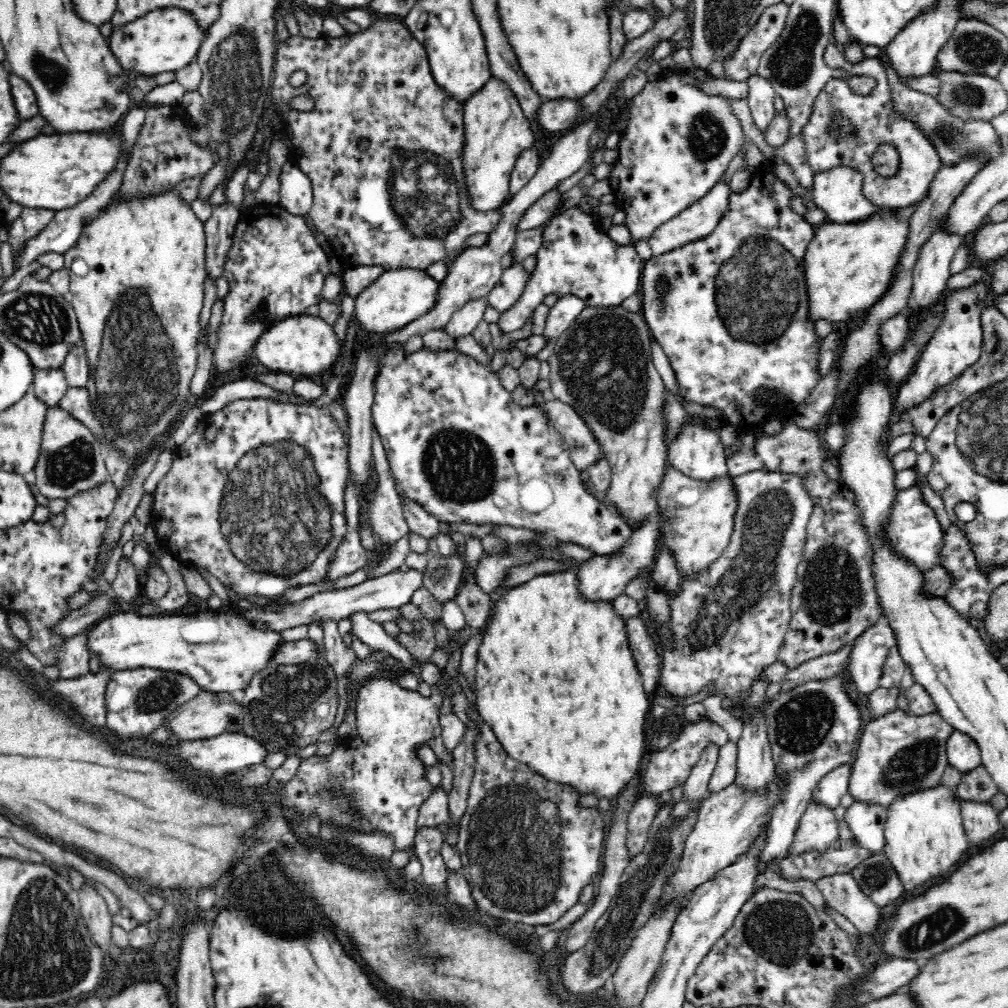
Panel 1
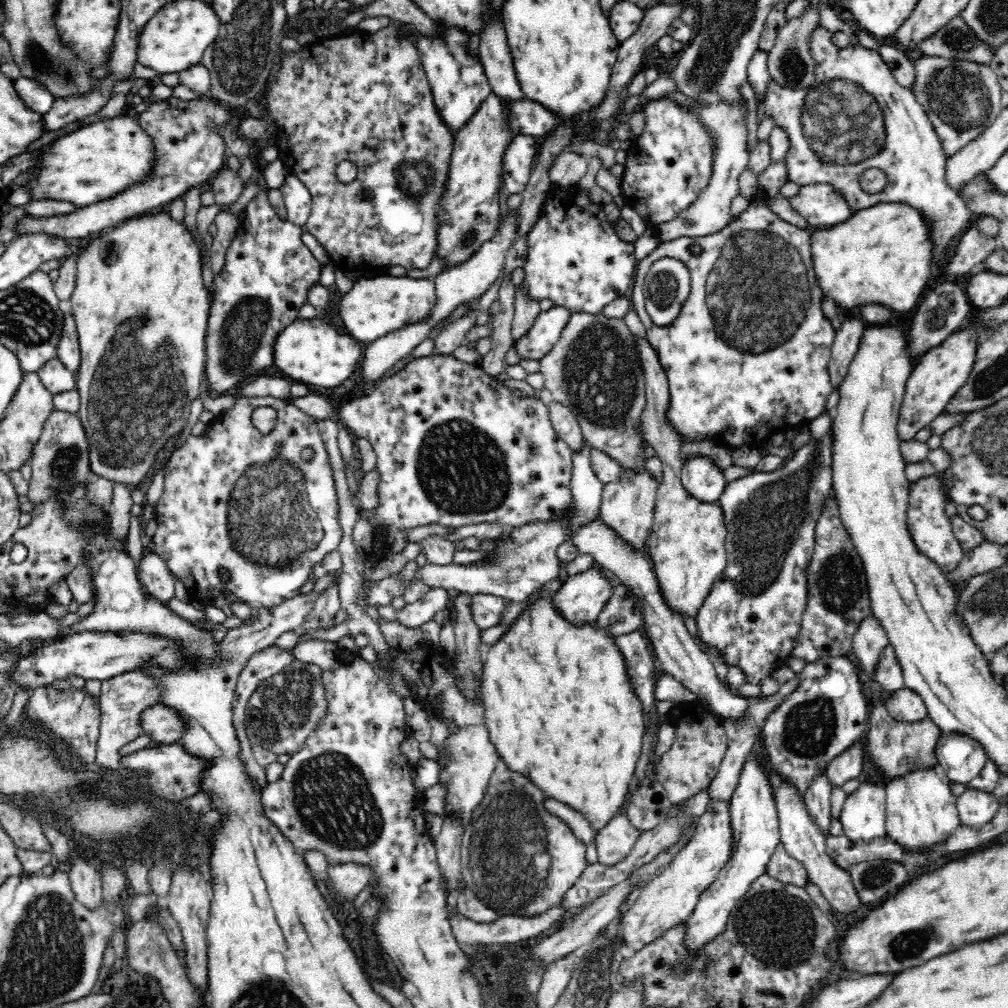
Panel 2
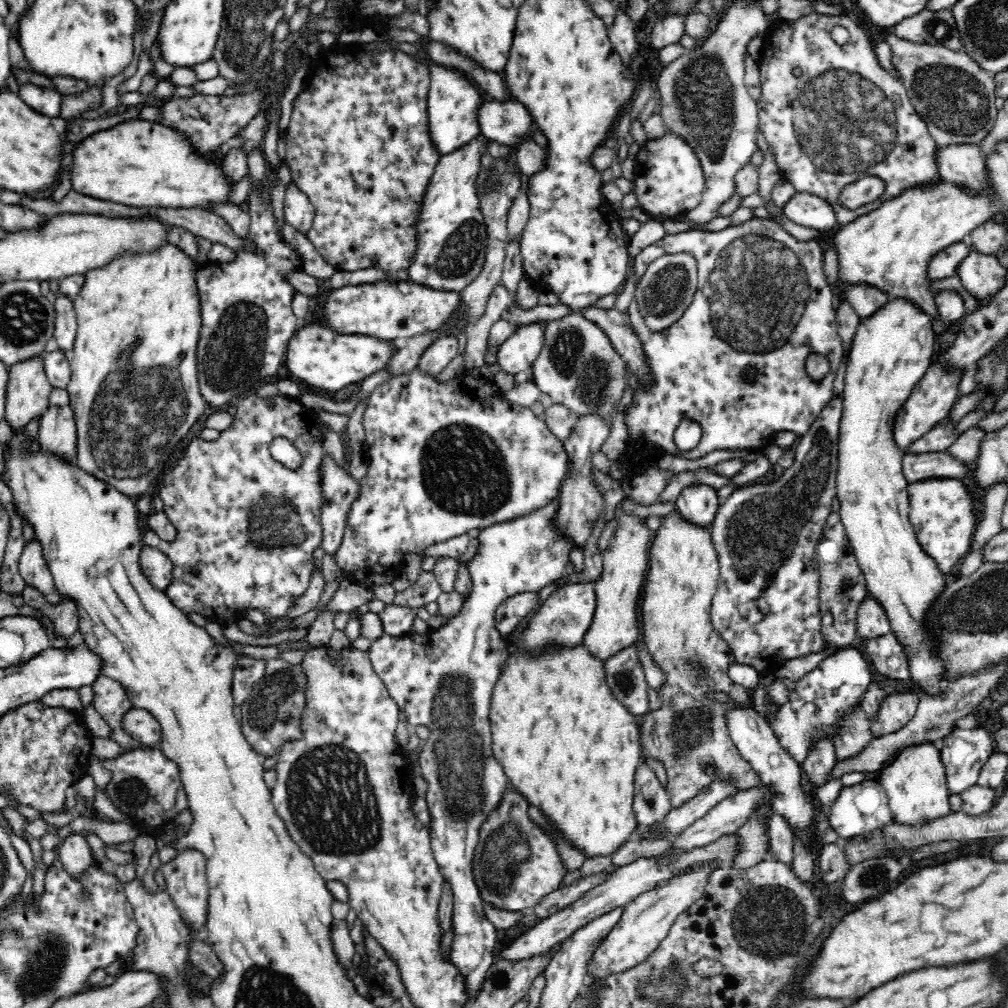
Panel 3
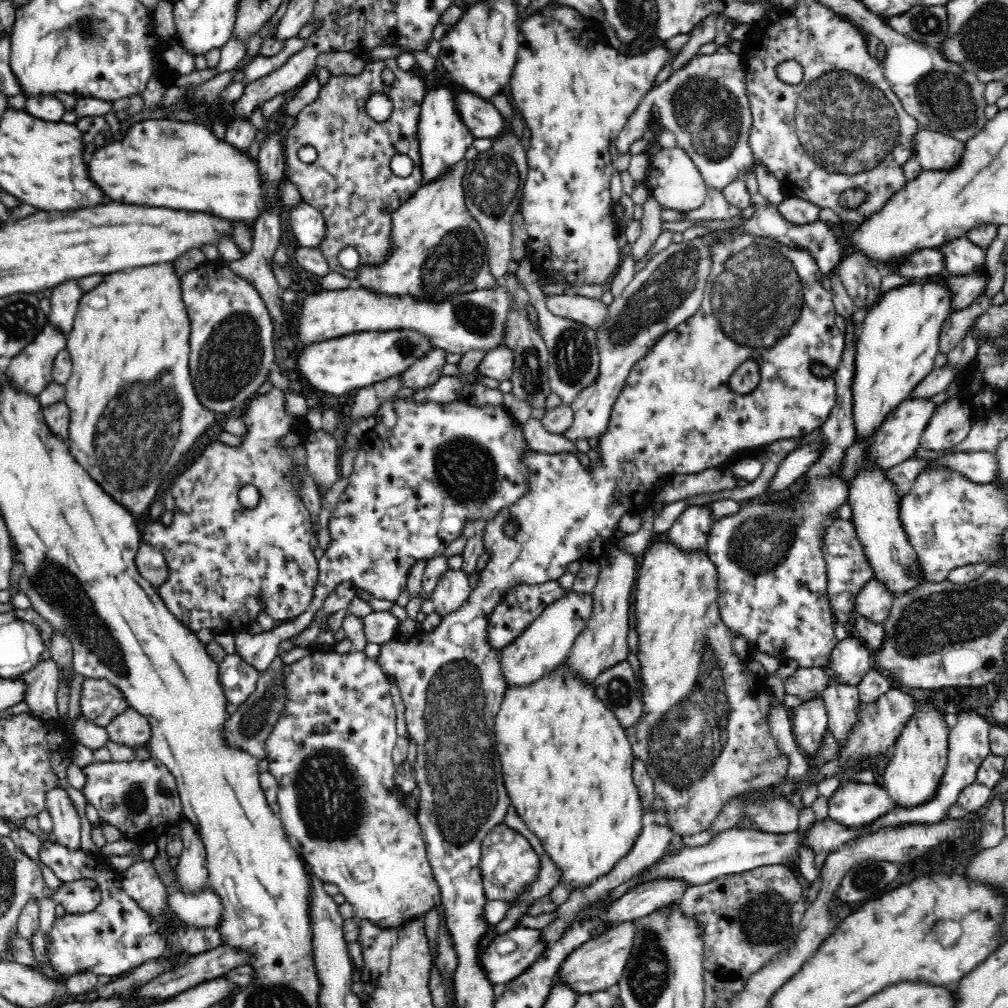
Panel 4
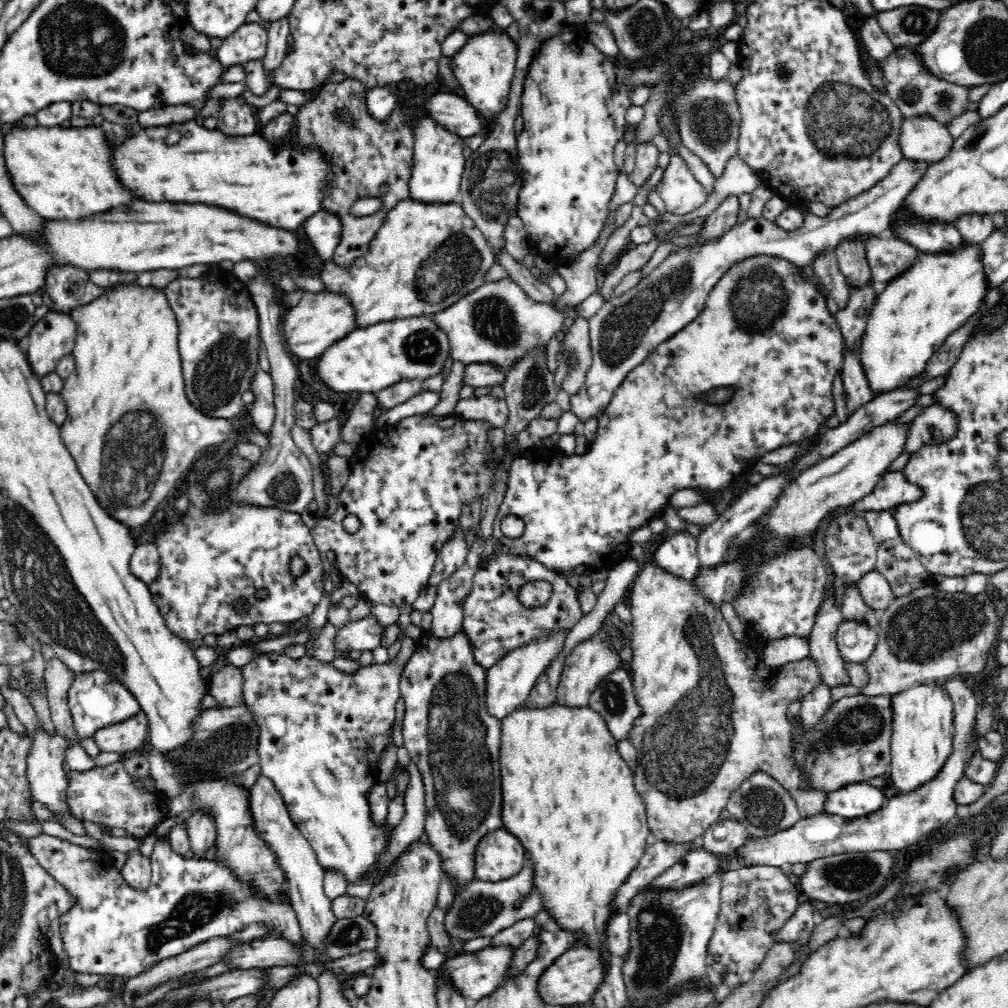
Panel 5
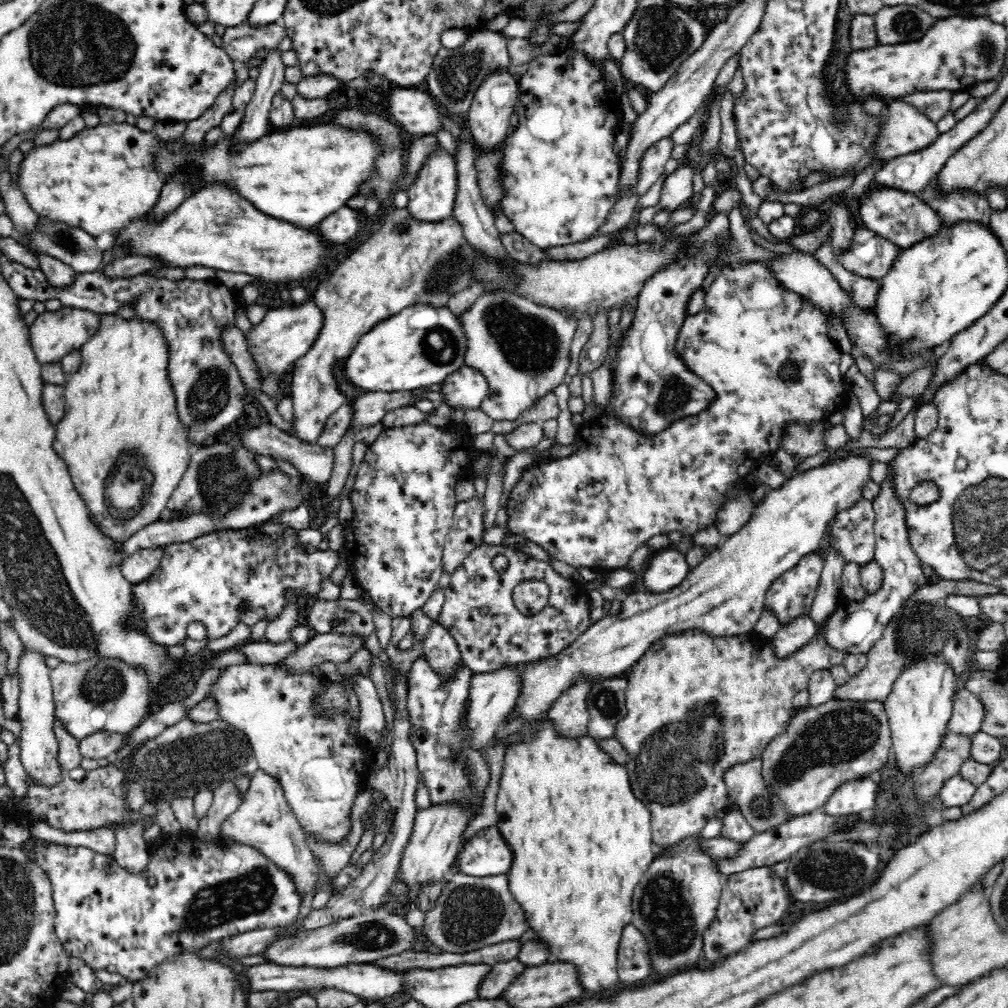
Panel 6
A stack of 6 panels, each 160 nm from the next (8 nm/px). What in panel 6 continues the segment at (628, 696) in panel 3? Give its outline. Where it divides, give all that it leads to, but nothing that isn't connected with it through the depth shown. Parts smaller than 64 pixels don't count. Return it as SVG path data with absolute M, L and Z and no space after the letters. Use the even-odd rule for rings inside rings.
M621 677L594 680L592 688L586 696L586 708L589 712L587 734L593 739L610 738L614 736L616 723L626 716L625 690L627 680Z

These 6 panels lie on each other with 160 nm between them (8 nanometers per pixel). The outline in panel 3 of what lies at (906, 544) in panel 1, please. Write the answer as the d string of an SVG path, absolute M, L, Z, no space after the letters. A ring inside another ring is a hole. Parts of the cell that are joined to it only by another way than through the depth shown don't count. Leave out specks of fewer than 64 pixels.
M925 479L910 483L909 519L918 543L931 556L943 573L954 570L971 549L980 515L979 496L967 482L957 479Z

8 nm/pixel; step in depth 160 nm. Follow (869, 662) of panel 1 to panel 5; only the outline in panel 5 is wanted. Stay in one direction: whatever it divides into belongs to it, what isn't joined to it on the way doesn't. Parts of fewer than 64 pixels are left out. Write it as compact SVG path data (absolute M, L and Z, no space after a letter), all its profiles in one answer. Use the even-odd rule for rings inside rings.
M876 569L866 572L857 582L860 594L864 601L874 611L881 613L882 610L888 608L892 601L892 589L886 577Z

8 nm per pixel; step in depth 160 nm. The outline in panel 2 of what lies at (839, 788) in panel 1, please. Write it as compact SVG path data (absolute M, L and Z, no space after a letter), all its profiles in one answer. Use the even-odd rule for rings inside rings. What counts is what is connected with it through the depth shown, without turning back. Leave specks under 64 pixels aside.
M858 740L851 748L848 748L842 755L834 756L825 768L830 784L842 786L851 778L862 774L864 764L865 742Z

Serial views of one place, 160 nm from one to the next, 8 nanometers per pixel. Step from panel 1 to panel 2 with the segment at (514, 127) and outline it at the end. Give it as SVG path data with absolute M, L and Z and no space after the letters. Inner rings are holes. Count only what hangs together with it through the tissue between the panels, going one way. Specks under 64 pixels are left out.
M492 93L478 109L478 112L475 112L475 115L472 116L472 120L468 120L468 124L458 132L455 136L455 141L452 148L452 154L450 156L450 168L448 168L448 174L446 174L446 182L444 182L444 194L440 196L440 200L438 200L438 212L436 212L436 217L438 217L438 230L436 230L436 252L434 252L434 257L441 258L440 263L445 266L442 274L444 272L448 272L450 268L458 268L458 266L462 266L463 262L466 262L470 257L473 257L473 254L476 254L476 251L489 240L492 240L492 237L495 235L497 228L499 226L498 223L498 214L500 214L500 208L498 207L498 190L500 190L500 186L502 186L502 156L504 156L504 150L506 150L506 146L510 144L513 140L513 135L510 133L509 126L507 126L507 122L505 122L504 115L504 104L502 104L502 100L498 95Z

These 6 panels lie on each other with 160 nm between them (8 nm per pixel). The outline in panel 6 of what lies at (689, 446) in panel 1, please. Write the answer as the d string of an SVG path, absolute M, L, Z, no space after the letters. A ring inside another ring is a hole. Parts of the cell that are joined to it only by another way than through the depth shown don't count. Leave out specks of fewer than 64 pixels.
M674 545L655 552L640 573L645 590L658 594L678 586L689 573L684 558Z

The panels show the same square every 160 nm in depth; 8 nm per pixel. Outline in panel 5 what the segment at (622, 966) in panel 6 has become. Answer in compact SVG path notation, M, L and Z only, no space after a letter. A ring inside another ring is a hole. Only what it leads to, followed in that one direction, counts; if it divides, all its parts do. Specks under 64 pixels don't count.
M618 912L609 918L605 926L607 934L608 950L616 961L626 964L628 954L630 954L630 935L629 916L627 913Z

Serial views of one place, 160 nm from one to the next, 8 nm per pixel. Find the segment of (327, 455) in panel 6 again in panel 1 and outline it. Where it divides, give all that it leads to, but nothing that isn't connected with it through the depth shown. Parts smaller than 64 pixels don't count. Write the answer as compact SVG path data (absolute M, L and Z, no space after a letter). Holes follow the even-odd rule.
M172 189L167 193L159 195L148 195L141 199L126 199L123 203L114 203L107 209L104 209L88 226L82 229L82 234L78 238L78 242L69 248L64 257L64 265L70 274L72 263L77 258L84 260L88 265L88 274L85 276L70 276L69 291L64 295L65 299L72 305L80 332L82 333L82 343L86 349L88 359L88 367L90 367L90 376L86 389L90 395L90 405L92 411L96 415L96 419L100 425L104 427L104 438L101 434L95 434L100 444L107 446L106 441L124 455L124 461L130 466L140 464L143 456L156 444L156 438L164 432L168 432L169 426L184 413L186 400L193 400L190 394L190 383L194 372L196 372L196 364L198 364L198 347L200 346L200 333L202 325L200 325L200 313L204 306L204 278L207 275L206 269L206 250L204 223L200 221L192 211L190 203L178 197L178 191Z

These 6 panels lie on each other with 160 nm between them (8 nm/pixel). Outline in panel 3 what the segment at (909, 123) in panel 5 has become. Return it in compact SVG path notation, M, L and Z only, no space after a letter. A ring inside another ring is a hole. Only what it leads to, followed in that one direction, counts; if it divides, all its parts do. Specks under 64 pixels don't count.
M936 144L934 161L938 175L946 182L963 186L976 194L986 186L986 163L980 145Z

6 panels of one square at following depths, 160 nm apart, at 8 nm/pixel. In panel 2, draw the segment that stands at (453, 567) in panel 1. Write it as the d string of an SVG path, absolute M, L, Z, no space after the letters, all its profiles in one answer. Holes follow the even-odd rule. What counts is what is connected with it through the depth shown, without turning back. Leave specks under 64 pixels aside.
M444 588L430 589L420 601L405 604L400 610L395 610L394 620L404 627L420 627L428 620L432 620L436 612L447 612L451 597L451 591Z

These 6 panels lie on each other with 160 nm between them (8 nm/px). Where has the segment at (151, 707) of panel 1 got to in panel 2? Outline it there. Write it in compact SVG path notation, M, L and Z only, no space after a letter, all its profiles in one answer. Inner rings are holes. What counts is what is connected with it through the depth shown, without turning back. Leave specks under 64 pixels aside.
M140 671L122 672L122 674L102 681L98 699L100 734L98 740L96 740L98 744L96 764L98 764L98 768L104 768L104 770L110 770L110 772L116 774L116 770L120 766L118 751L124 744L128 744L128 742L132 742L142 735L140 712L144 712L148 706L158 705L158 687L156 687L152 677L148 677Z

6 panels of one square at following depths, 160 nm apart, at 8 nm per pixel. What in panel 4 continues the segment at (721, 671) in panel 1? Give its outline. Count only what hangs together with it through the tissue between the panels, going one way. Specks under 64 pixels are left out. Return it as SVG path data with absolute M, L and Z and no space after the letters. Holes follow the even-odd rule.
M851 316L841 320L844 332L844 352L835 372L837 401L828 420L821 426L820 439L825 442L824 452L814 468L805 476L804 494L794 497L792 502L752 502L744 503L740 512L734 516L724 516L711 526L707 539L706 553L718 571L718 605L724 624L734 635L742 634L752 648L766 652L781 662L794 658L800 667L820 667L831 656L834 644L833 612L827 595L827 566L823 557L823 542L820 529L832 512L839 510L848 502L849 486L837 478L837 470L848 446L857 438L853 415L853 376L855 373L855 354L857 336Z

